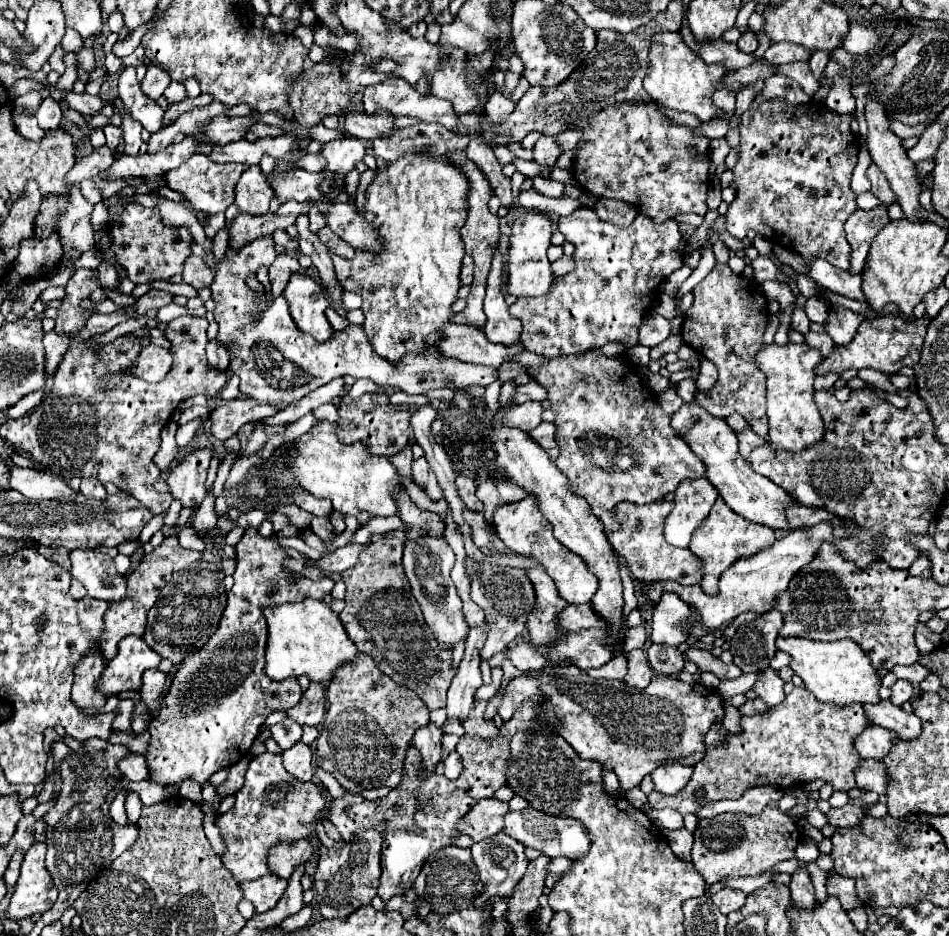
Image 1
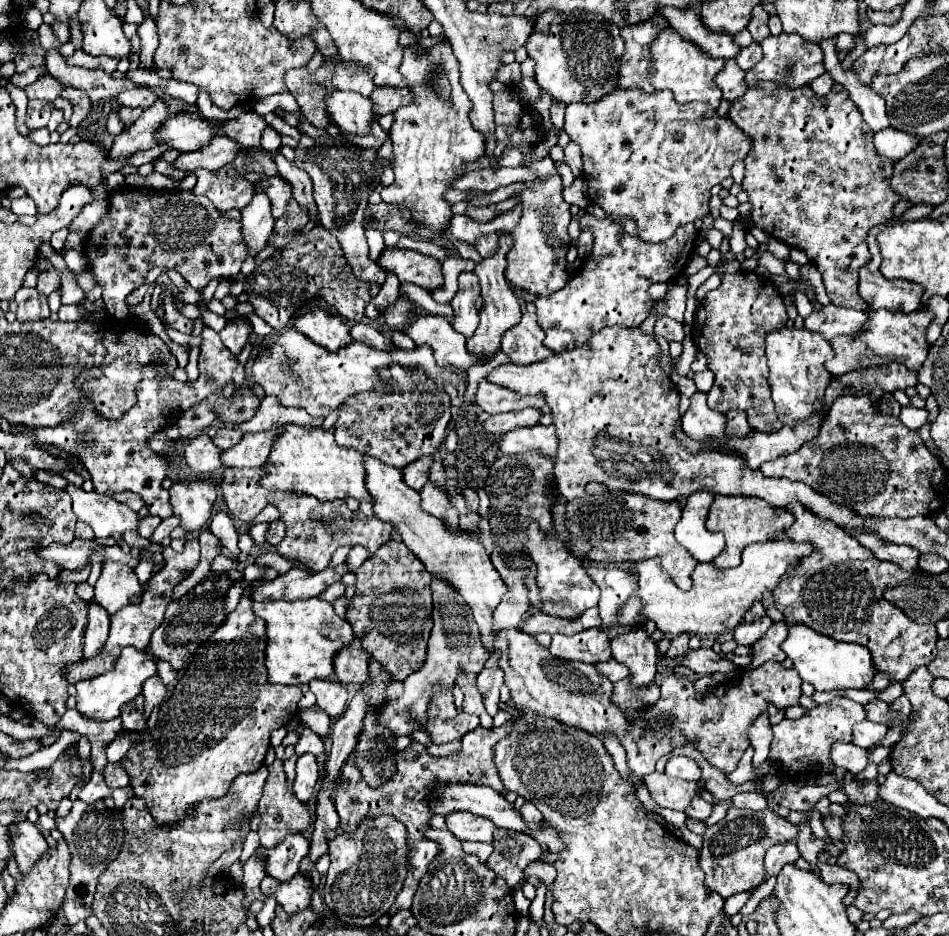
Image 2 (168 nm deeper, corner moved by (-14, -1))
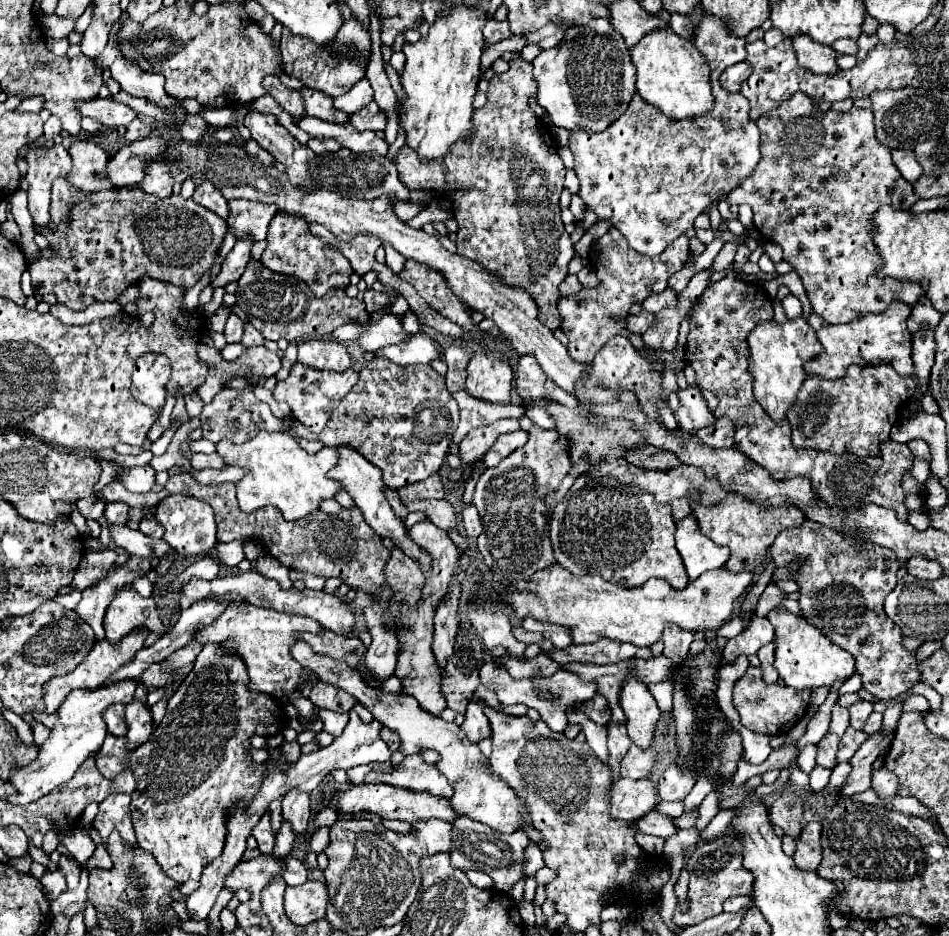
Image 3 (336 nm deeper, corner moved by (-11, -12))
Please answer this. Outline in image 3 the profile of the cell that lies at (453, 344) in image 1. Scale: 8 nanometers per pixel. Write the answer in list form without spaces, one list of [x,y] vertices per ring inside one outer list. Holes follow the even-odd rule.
[[[393,314],[383,316],[379,322],[369,320],[367,324],[369,324],[369,330],[365,332],[365,336],[357,340],[359,346],[367,352],[377,352],[391,344],[403,344],[411,336],[403,330],[403,324]]]

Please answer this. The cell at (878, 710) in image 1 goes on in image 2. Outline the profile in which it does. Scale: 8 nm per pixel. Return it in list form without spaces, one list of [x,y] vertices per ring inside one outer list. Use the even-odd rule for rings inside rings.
[[[874,699],[874,701],[866,703],[864,709],[866,709],[866,719],[874,721],[874,723],[890,725],[892,719],[898,717],[898,713],[890,713],[890,705],[884,703],[884,701],[880,701],[880,699]]]

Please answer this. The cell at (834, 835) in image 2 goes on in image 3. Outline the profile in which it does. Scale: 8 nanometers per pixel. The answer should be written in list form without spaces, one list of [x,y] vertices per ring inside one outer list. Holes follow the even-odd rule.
[[[821,822],[805,824],[793,860],[801,870],[817,870],[821,864]]]

